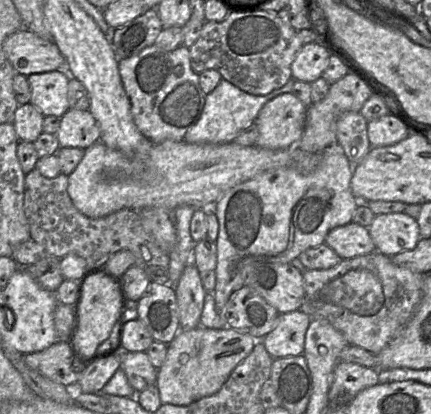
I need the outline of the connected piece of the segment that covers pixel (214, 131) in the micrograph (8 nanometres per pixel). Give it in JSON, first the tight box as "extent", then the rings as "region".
{"extent":[184,77,295,144],"region":[[[291,77],[281,88],[265,95],[253,95],[222,78],[215,89],[206,95],[201,115],[186,132],[184,141],[197,144],[224,144],[234,141],[241,130],[255,121],[259,111],[269,100],[283,93],[292,93],[294,83],[295,79]]]}

